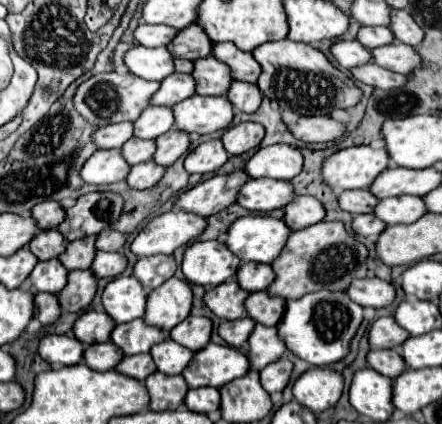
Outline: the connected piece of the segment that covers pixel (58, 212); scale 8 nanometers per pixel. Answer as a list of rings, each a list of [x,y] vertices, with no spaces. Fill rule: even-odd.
[[[42,201],[32,207],[32,217],[38,229],[56,229],[64,221],[64,209],[56,201]]]

